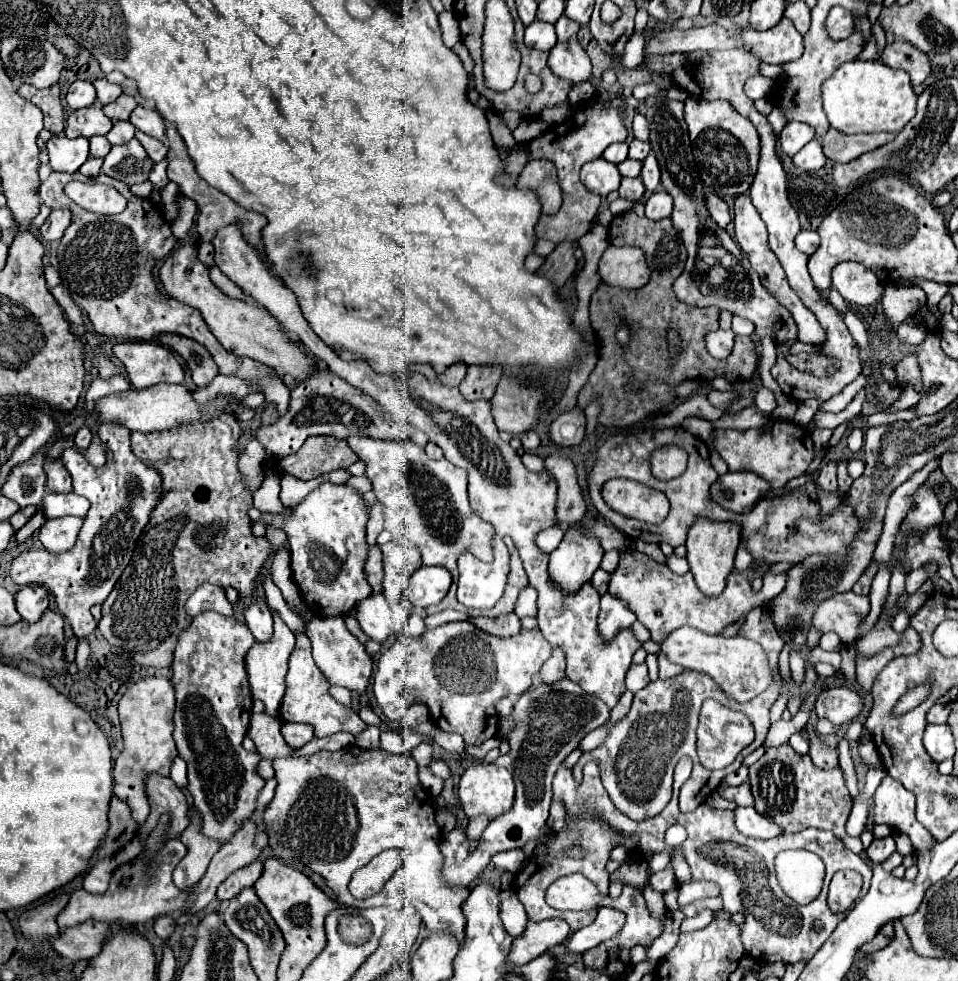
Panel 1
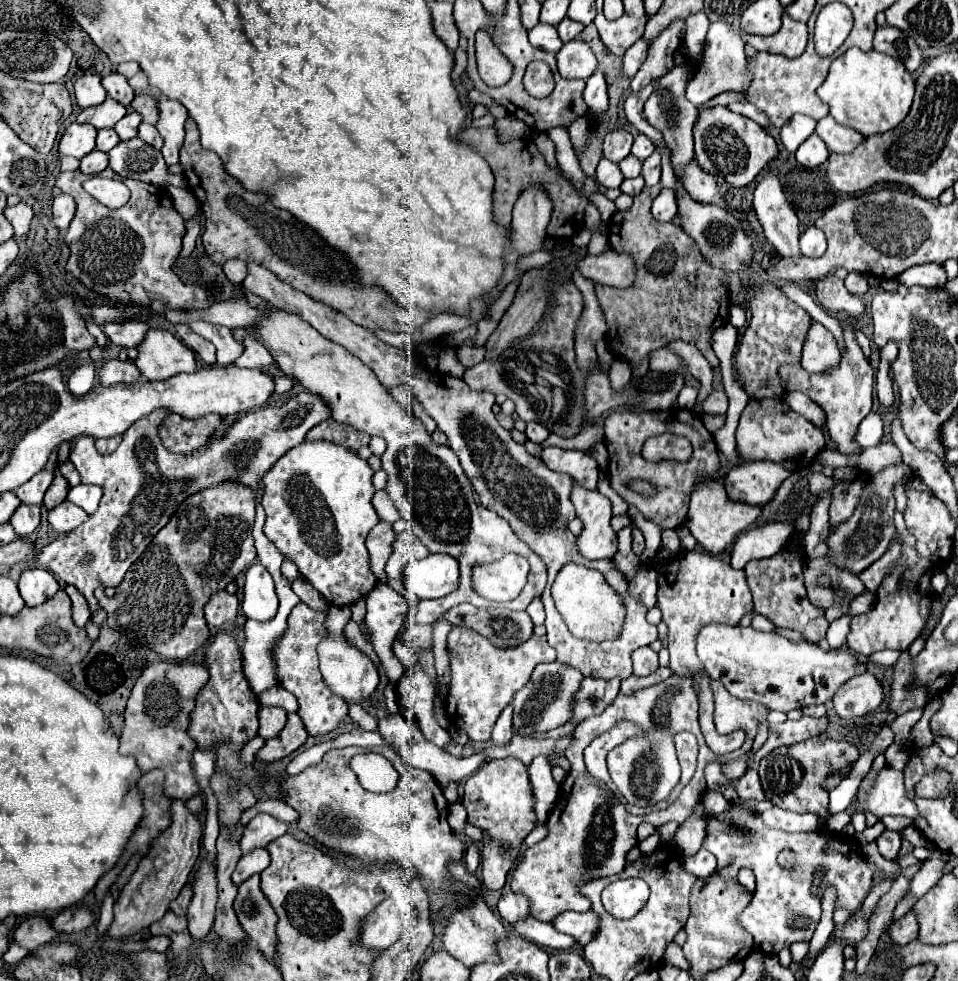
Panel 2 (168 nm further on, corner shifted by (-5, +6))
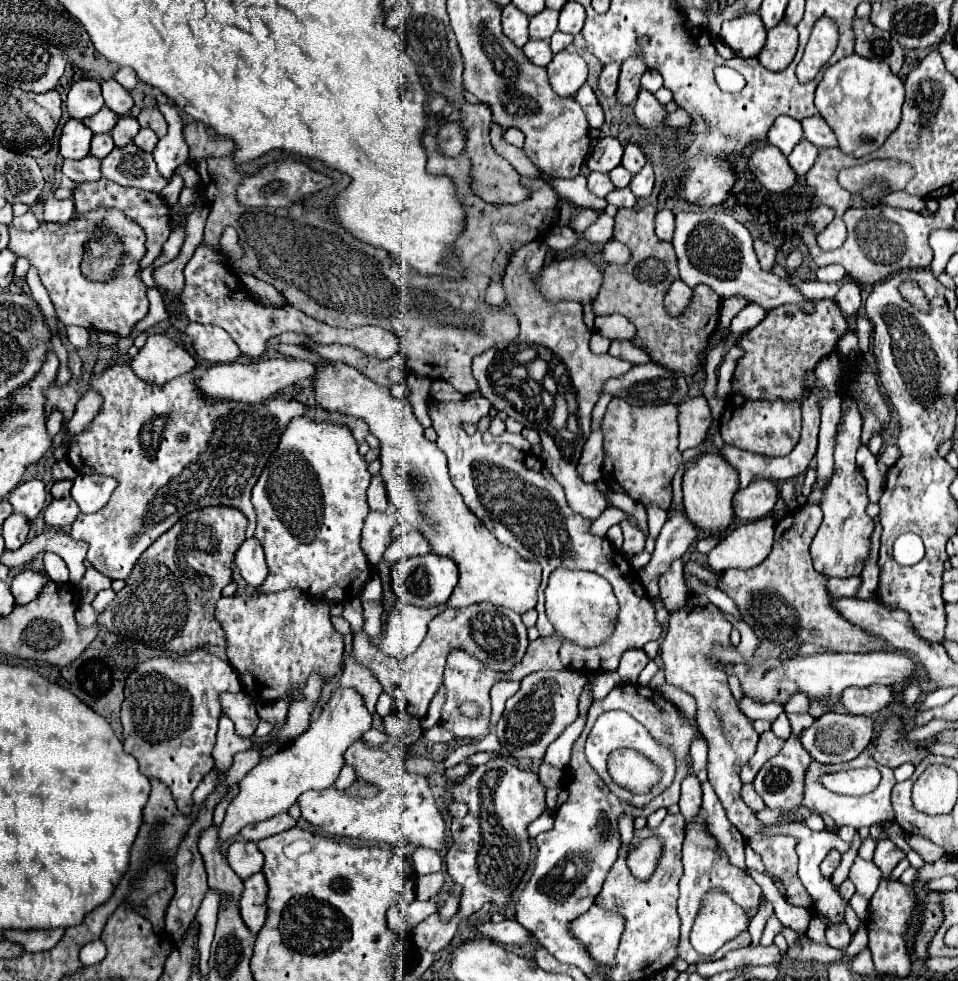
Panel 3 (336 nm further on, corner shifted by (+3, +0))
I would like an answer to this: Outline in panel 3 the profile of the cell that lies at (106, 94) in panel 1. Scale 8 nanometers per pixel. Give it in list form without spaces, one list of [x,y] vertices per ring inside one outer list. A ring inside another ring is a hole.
[[[114,79],[102,81],[102,97],[104,97],[106,105],[108,105],[114,113],[118,113],[120,117],[122,117],[122,115],[128,115],[130,109],[132,109],[132,105],[134,105],[130,93],[128,93],[122,85],[118,85]]]

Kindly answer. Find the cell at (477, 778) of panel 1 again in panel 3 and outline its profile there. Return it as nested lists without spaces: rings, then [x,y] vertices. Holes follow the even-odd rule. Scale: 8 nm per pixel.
[[[506,757],[490,759],[454,783],[452,795],[458,803],[468,805],[468,815],[462,819],[452,819],[450,829],[454,843],[448,849],[444,863],[454,883],[462,885],[462,901],[458,915],[454,915],[450,921],[444,921],[438,913],[434,913],[412,931],[412,939],[418,947],[436,953],[450,943],[458,925],[482,909],[484,903],[494,903],[498,907],[508,903],[512,889],[520,883],[530,861],[526,827],[546,809],[544,793],[546,789],[538,783],[536,775],[520,769]]]

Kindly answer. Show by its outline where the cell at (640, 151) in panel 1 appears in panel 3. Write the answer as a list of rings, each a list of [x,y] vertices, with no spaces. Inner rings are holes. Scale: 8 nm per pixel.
[[[626,145],[624,147],[624,157],[622,157],[622,165],[636,175],[644,165],[646,165],[646,155],[638,145]]]

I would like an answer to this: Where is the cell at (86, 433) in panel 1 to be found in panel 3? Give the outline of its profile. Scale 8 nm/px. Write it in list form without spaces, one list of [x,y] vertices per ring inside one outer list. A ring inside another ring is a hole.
[[[56,481],[56,483],[52,485],[52,489],[50,489],[50,495],[52,495],[54,499],[64,499],[64,497],[70,495],[70,487],[72,487],[70,481]]]

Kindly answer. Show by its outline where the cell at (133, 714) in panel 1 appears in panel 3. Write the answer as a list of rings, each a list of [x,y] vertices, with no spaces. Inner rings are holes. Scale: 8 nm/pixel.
[[[206,649],[178,657],[158,657],[140,663],[124,687],[120,711],[124,751],[134,755],[146,777],[164,781],[178,809],[188,815],[192,793],[212,769],[212,747],[216,743],[218,719],[222,715],[218,693],[242,691],[236,669]]]

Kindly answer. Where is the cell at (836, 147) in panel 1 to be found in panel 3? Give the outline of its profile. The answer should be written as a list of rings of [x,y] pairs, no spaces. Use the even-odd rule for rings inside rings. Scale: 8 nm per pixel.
[[[820,115],[804,119],[802,121],[802,129],[804,129],[804,137],[810,143],[814,143],[818,149],[822,149],[822,147],[838,147],[836,135],[832,133],[828,123]]]

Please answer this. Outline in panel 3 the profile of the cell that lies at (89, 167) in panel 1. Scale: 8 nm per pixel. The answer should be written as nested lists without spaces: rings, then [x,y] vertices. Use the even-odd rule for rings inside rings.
[[[92,155],[80,159],[80,161],[64,161],[62,173],[72,179],[74,183],[84,181],[98,181],[100,179],[100,161]]]

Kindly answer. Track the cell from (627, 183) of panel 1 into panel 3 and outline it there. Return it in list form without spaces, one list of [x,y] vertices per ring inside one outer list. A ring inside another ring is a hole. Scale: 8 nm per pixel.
[[[624,187],[624,189],[614,189],[614,191],[606,197],[606,201],[612,203],[612,205],[616,205],[616,207],[626,207],[626,209],[630,209],[630,207],[636,203],[636,197],[634,197],[634,193],[630,191],[630,187]]]

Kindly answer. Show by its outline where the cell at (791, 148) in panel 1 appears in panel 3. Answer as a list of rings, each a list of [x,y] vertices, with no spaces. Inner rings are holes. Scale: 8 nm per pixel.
[[[778,117],[768,131],[768,143],[778,147],[784,155],[790,155],[792,149],[800,143],[800,139],[802,139],[802,125],[792,117]]]

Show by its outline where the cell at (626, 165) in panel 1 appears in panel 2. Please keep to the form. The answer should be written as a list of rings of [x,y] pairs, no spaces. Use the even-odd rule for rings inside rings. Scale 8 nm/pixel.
[[[628,155],[628,157],[622,159],[618,165],[620,165],[620,171],[622,171],[624,177],[636,177],[636,175],[640,175],[640,171],[642,171],[642,163],[640,163],[634,155]]]

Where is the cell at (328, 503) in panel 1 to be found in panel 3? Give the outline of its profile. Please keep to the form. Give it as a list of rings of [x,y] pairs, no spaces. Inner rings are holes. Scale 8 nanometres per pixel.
[[[308,415],[300,417],[300,419],[292,419],[292,423],[288,425],[288,431],[284,431],[278,449],[272,453],[272,457],[268,459],[258,483],[252,489],[252,505],[256,509],[256,519],[258,519],[258,527],[256,527],[256,539],[260,541],[260,545],[264,547],[266,553],[266,563],[268,563],[268,577],[264,581],[264,587],[260,587],[260,593],[264,591],[282,591],[288,587],[298,587],[302,591],[308,589],[308,593],[316,599],[322,599],[326,603],[348,603],[352,597],[358,597],[360,591],[364,589],[364,585],[370,579],[370,563],[364,555],[364,551],[360,549],[360,531],[364,525],[364,519],[368,515],[368,505],[366,505],[366,489],[370,485],[372,475],[368,473],[368,465],[364,461],[364,457],[360,457],[358,453],[358,445],[352,439],[352,433],[348,431],[348,427],[340,427],[340,425],[330,425],[330,423],[314,423]]]

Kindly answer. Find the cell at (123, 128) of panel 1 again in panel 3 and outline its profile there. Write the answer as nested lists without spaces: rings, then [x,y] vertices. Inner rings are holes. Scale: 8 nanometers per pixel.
[[[130,115],[120,117],[118,123],[116,123],[116,127],[112,129],[114,145],[116,145],[116,147],[124,147],[124,145],[132,143],[138,131],[140,131],[140,125],[138,125],[136,117],[130,117]]]

